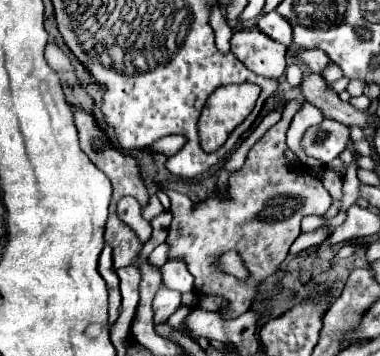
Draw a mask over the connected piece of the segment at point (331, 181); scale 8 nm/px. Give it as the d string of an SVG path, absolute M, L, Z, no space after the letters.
M323 169L321 179L323 179L325 189L327 189L329 195L333 197L333 205L331 205L329 211L323 215L323 217L327 217L327 219L331 219L331 217L335 217L335 215L339 213L337 209L341 207L341 187L343 187L343 177L341 177L341 173L335 171L335 169Z

